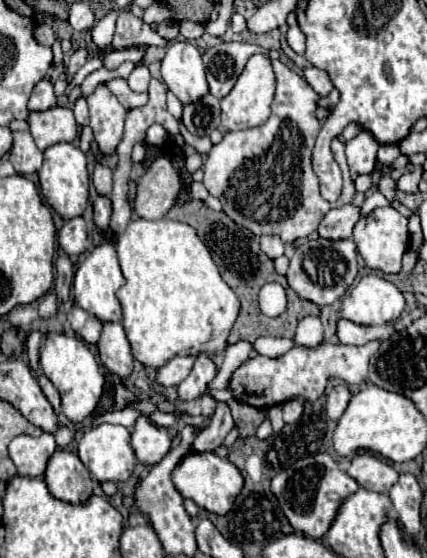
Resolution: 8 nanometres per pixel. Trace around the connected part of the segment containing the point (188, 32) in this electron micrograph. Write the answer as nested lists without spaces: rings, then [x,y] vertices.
[[[185,20],[179,23],[179,32],[186,39],[195,40],[203,36],[205,30],[202,24]]]

